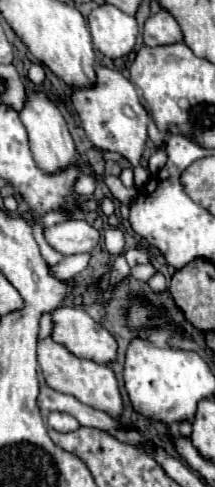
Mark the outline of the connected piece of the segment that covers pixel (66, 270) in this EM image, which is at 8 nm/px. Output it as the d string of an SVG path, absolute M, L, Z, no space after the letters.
M75 254L75 256L65 256L61 264L51 266L53 274L57 274L57 278L61 280L73 280L75 276L79 276L87 266L89 266L91 254Z

